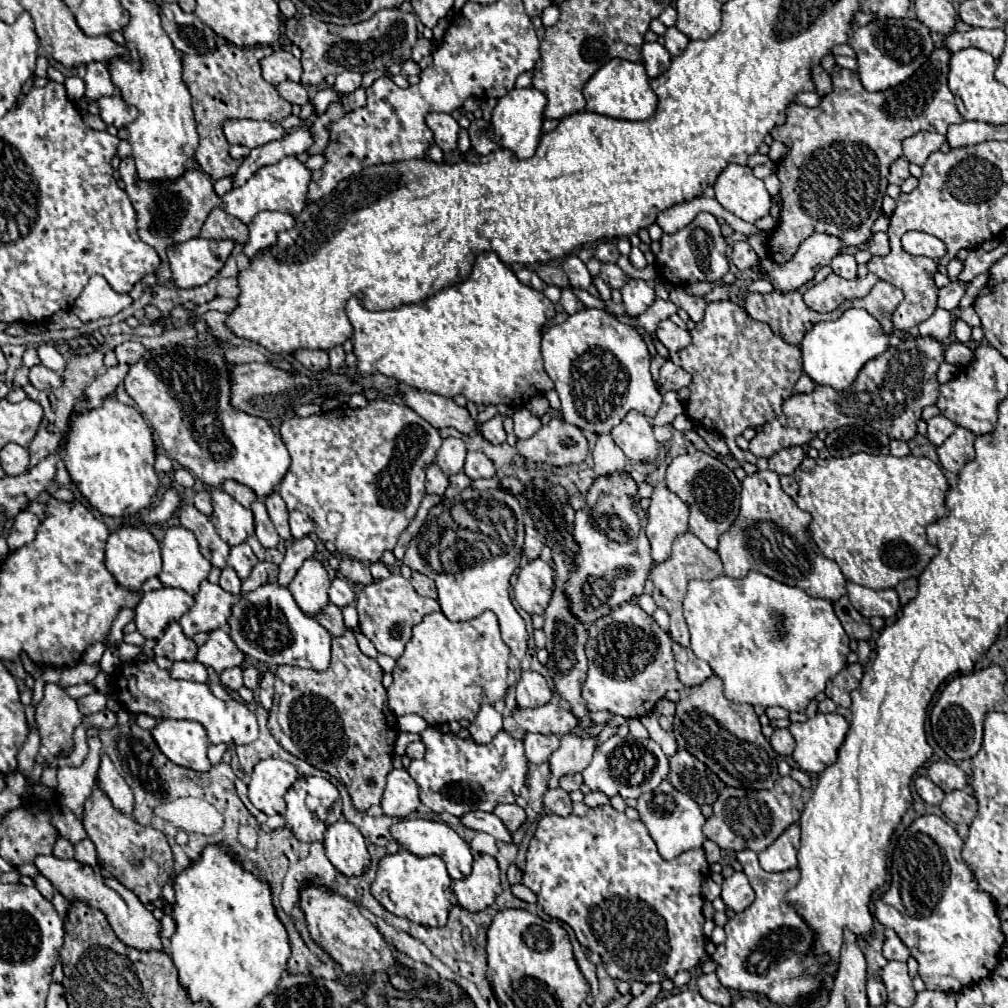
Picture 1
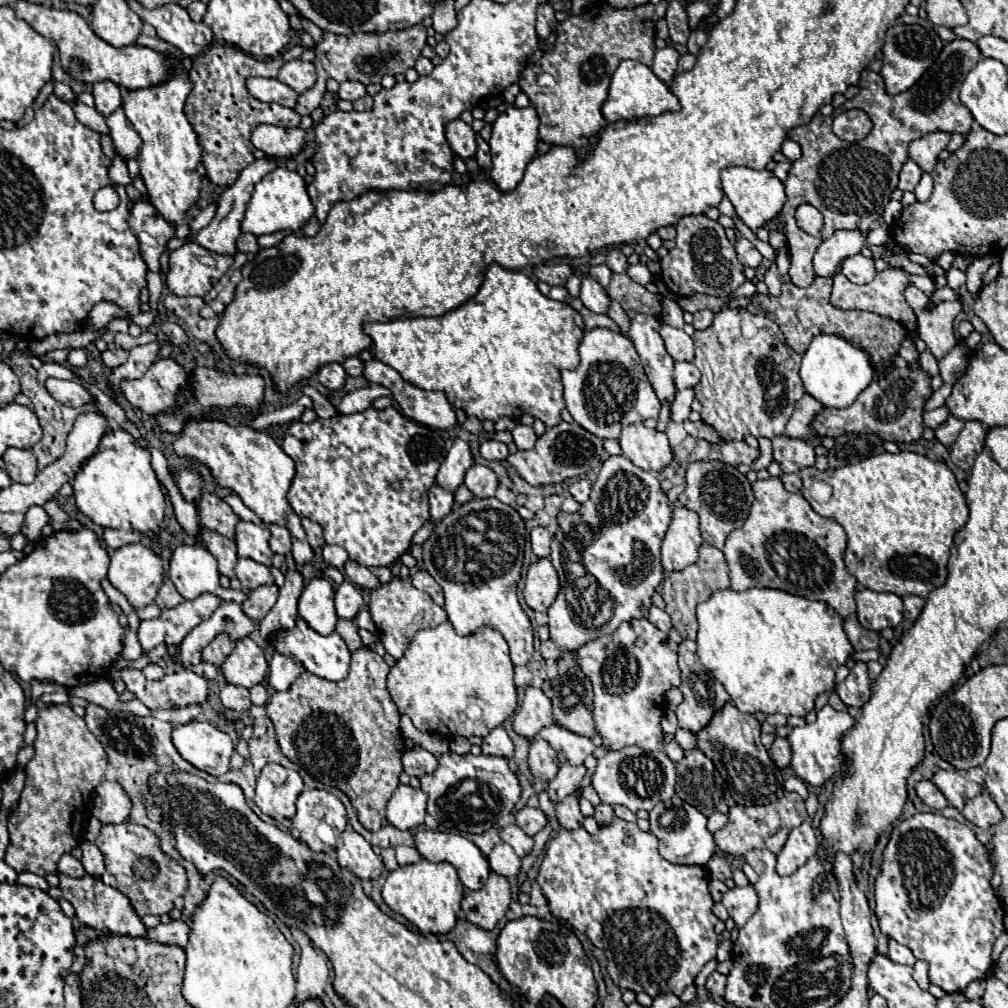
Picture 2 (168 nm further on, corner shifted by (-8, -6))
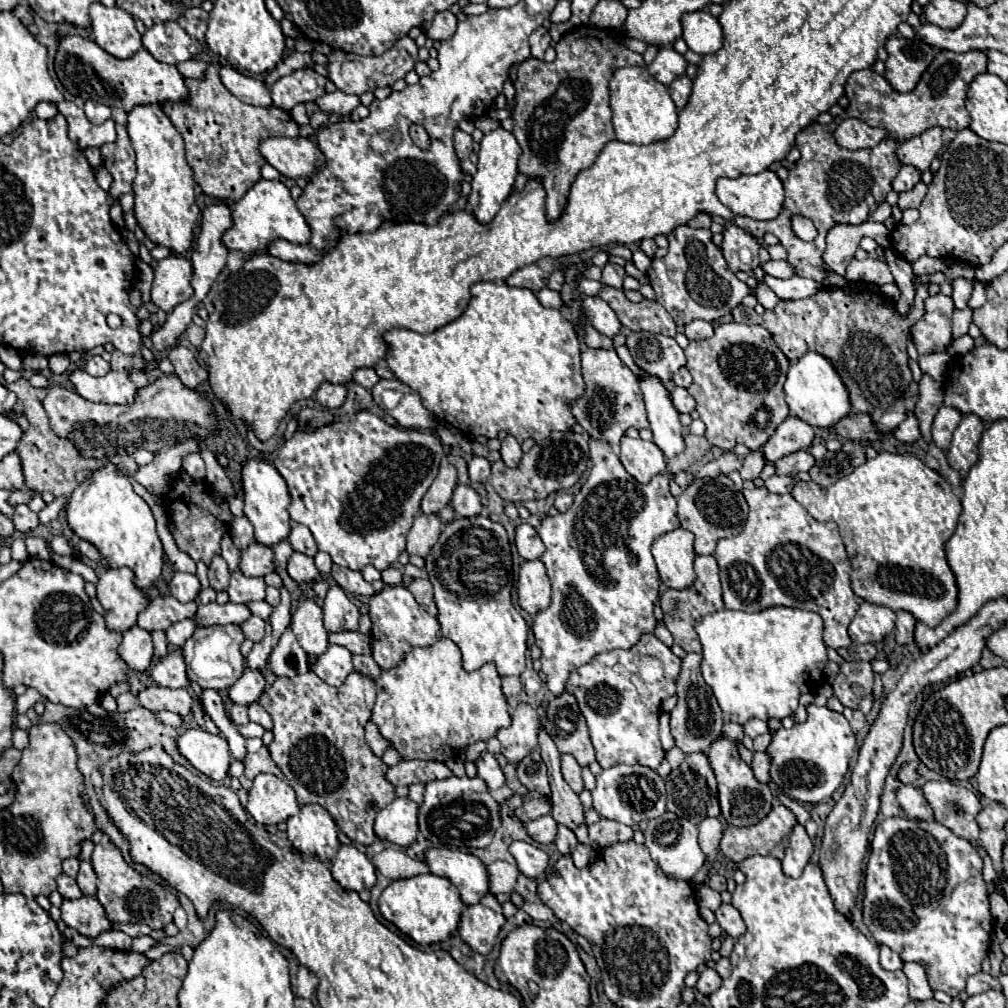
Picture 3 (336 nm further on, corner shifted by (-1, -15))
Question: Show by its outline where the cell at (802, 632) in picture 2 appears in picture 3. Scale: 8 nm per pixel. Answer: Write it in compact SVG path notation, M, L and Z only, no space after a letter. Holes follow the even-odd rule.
M773 606L773 608L767 608L767 610L761 610L761 612L741 612L741 610L721 610L721 612L715 612L715 614L709 614L705 616L701 622L697 622L695 626L699 638L701 638L701 644L703 644L703 662L701 662L701 674L705 678L705 682L711 686L721 710L723 710L723 718L729 720L729 722L737 722L737 724L745 724L745 720L749 718L759 718L759 720L769 720L769 718L785 718L789 714L793 714L797 710L797 702L799 702L799 686L801 684L807 684L809 680L809 674L815 672L815 670L821 670L819 674L823 674L823 668L827 664L827 648L823 644L823 620L821 616L817 616L815 612L807 612L807 610L799 610L799 608L785 608L785 606Z

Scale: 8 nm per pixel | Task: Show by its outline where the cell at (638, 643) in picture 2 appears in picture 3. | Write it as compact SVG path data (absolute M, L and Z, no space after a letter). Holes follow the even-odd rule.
M653 634L641 636L641 640L629 650L613 650L597 654L591 662L583 664L573 672L567 682L567 692L575 696L579 710L589 726L589 736L597 752L597 762L601 768L615 764L641 764L657 770L665 758L665 750L659 742L659 712L661 702L675 694L675 682L681 672L681 658L677 658L671 648L667 648Z

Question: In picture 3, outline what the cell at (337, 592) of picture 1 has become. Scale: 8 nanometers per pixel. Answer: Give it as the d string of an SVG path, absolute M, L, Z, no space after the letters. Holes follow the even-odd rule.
M333 584L323 602L323 622L327 632L357 630L359 626L359 608L347 598L347 594Z

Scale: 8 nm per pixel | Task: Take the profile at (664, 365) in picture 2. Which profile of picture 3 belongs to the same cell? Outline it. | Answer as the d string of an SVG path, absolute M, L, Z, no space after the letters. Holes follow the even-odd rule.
M655 376L639 380L639 384L651 422L653 442L661 448L665 458L673 458L685 450L685 442L683 442L683 426L669 398L669 390Z

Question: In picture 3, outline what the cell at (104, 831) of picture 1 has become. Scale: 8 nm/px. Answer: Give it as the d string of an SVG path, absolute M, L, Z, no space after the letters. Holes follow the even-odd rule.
M109 840L95 844L93 856L91 856L91 866L97 874L97 902L105 908L105 914L111 922L121 922L121 924L135 922L135 924L147 924L153 930L161 930L173 920L173 912L179 906L179 900L171 892L163 890L159 884L155 884L149 878L135 872Z

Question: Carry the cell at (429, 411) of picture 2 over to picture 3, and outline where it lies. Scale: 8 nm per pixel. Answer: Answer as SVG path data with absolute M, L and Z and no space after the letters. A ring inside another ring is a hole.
M381 380L379 384L375 384L371 394L379 406L381 406L381 390L397 390L403 394L401 402L395 408L387 410L387 414L393 416L399 426L415 428L415 430L435 428L435 416L423 406L419 394L413 392L407 384L403 384L401 380Z

